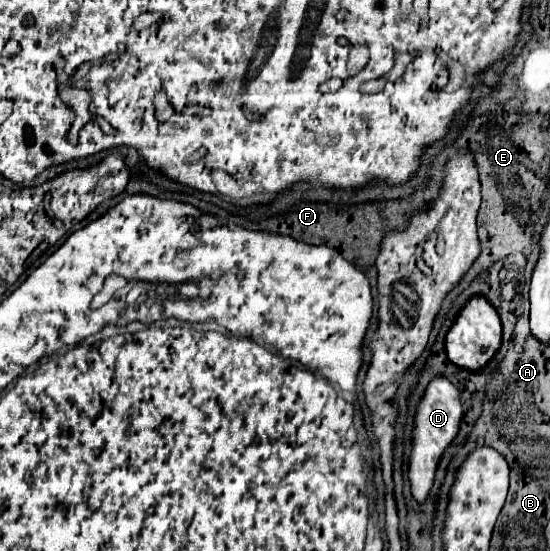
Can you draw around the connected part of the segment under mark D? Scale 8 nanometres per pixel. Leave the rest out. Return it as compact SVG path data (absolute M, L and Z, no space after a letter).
M435 378L429 384L429 388L427 388L419 408L417 408L415 434L413 434L413 452L411 452L411 460L409 460L411 492L413 492L413 498L419 504L423 504L429 496L429 490L435 482L437 466L439 466L445 450L449 448L449 444L455 440L455 436L459 432L461 418L463 418L463 406L461 406L457 388L447 378Z

